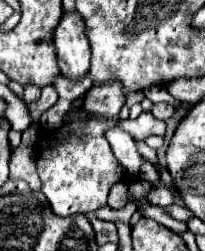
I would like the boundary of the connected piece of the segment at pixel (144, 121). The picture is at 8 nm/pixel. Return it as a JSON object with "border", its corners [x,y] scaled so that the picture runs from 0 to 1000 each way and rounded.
{"border":[[[693,450],[673,474],[576,474],[566,506],[634,530],[654,554],[712,554],[732,538],[800,538],[800,482],[732,450]]]}

